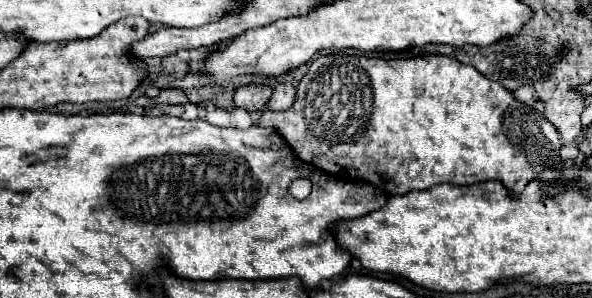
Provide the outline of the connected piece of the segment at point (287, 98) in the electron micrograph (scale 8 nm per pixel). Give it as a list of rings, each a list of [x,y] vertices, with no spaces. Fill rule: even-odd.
[[[279,84],[273,90],[273,96],[271,96],[267,108],[269,110],[287,110],[287,108],[291,108],[293,102],[295,102],[295,86],[291,86],[291,84]]]

